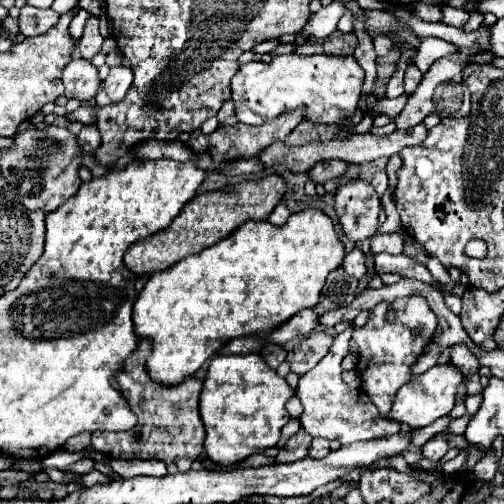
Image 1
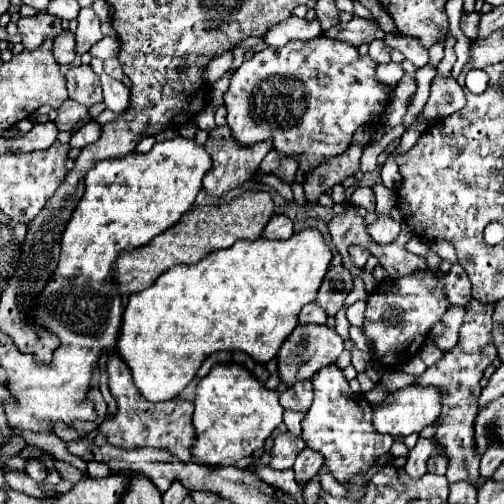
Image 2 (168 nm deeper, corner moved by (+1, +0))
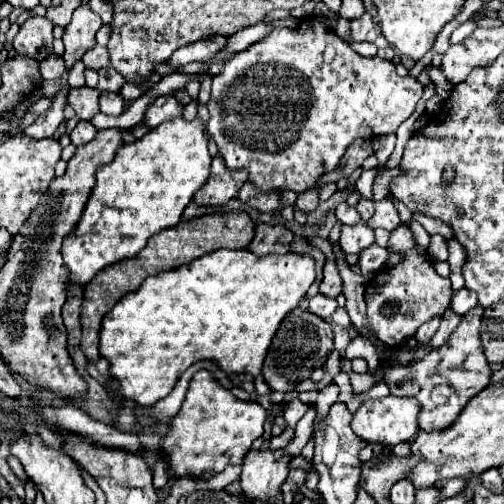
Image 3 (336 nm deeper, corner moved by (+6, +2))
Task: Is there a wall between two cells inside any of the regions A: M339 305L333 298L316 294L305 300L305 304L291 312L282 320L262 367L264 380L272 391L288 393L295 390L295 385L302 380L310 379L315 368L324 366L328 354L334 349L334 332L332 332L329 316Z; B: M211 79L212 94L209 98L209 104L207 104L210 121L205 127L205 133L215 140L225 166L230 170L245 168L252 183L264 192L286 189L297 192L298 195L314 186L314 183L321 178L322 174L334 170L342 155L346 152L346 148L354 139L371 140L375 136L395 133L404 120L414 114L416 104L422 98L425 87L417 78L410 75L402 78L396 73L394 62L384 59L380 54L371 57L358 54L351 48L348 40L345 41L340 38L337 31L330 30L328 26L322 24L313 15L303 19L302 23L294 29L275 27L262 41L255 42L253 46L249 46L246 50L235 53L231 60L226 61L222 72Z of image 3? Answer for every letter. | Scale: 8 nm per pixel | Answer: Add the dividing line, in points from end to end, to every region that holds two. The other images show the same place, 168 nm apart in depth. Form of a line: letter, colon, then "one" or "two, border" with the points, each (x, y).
A: two, border (303, 306), (312, 313), (327, 320)
B: one

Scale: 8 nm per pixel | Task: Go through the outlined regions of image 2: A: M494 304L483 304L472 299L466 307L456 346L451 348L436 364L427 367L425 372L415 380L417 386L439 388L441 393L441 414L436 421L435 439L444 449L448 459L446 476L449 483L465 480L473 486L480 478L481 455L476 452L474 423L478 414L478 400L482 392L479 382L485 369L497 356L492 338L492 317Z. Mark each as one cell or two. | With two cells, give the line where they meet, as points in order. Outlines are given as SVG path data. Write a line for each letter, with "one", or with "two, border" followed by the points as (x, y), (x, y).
A: one

